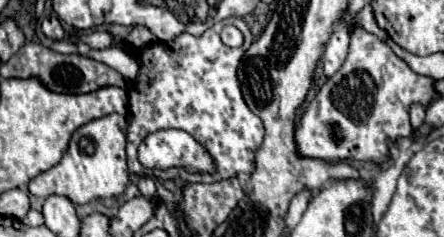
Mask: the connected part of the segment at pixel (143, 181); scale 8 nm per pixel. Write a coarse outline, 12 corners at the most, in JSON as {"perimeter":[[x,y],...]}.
{"perimeter":[[140,177],[138,189],[148,199],[156,197],[150,177]]}

